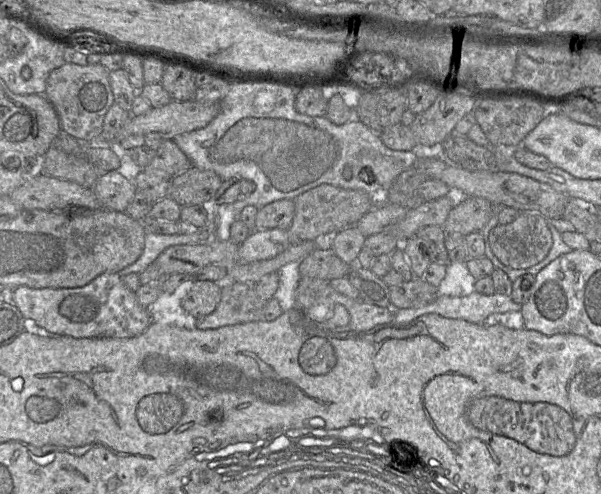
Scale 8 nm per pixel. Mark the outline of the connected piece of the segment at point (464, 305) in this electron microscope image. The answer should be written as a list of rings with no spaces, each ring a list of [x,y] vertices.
[[[474,291],[468,296],[439,296],[434,302],[421,308],[393,310],[393,323],[411,323],[427,314],[438,314],[451,319],[462,319],[470,323],[487,323],[491,316],[521,311],[522,305],[514,302],[511,296],[484,295]]]

